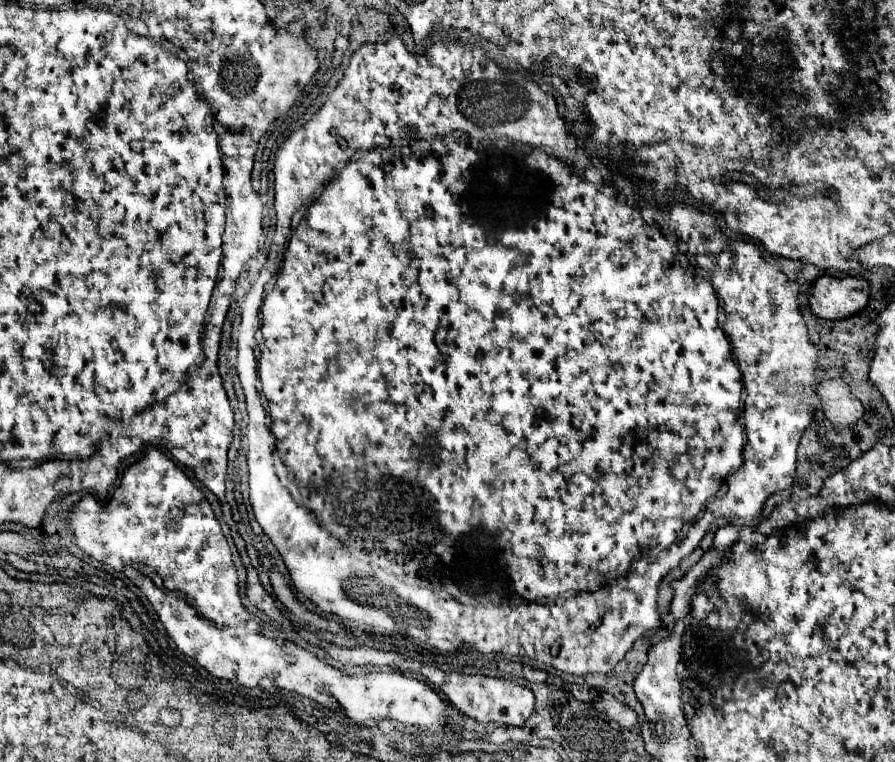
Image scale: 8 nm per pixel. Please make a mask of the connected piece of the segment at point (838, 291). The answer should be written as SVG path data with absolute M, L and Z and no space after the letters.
M820 276L808 290L808 308L826 320L854 316L868 302L870 286L864 278Z

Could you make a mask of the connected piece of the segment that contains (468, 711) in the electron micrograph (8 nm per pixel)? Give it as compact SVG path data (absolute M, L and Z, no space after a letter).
M430 664L420 666L420 674L434 684L460 712L478 722L498 722L508 726L522 726L534 712L534 694L530 688L514 684L510 680L486 678L486 676L466 676L458 672L442 672Z

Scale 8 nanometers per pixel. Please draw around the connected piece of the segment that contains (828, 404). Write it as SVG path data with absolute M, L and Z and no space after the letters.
M842 378L824 380L818 384L816 394L820 398L818 408L832 422L834 428L846 428L858 422L864 414L860 400L856 400Z

